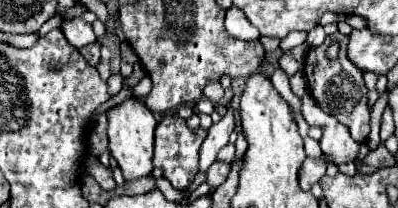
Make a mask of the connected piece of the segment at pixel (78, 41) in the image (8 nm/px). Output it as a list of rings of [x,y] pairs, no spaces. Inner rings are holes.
[[[76,17],[76,19],[66,19],[66,21],[62,23],[62,31],[64,31],[68,43],[74,45],[76,49],[86,47],[86,45],[92,45],[92,43],[96,41],[96,35],[94,35],[92,25],[84,23],[80,17]]]

